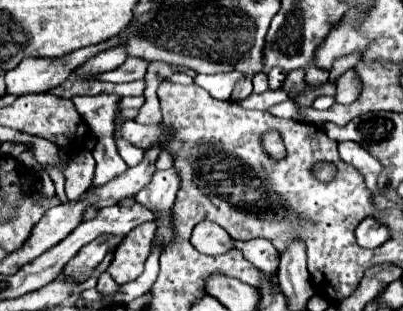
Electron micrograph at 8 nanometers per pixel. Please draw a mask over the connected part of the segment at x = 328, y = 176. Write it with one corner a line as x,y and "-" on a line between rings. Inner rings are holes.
320,162
314,165
312,175
321,182
330,182
337,175
337,169
331,162

